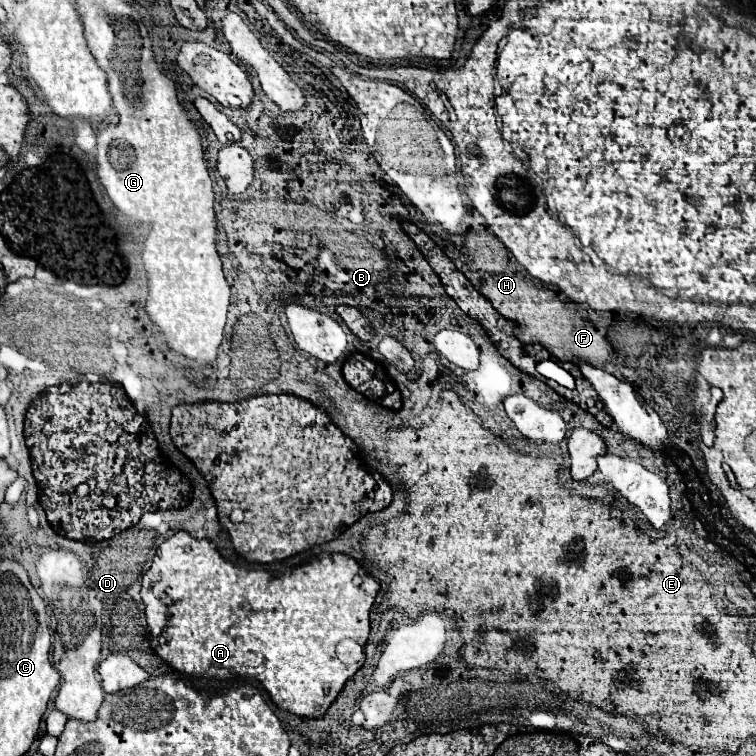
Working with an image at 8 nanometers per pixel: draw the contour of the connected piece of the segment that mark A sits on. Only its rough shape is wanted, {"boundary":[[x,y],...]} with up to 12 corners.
{"boundary":[[186,531],[142,579],[154,651],[322,717],[380,583],[344,553],[272,575]]}

